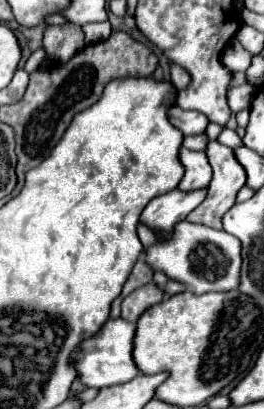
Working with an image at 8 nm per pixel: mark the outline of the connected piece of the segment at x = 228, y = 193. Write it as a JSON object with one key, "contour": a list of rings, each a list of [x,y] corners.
{"contour":[[[209,142],[205,152],[213,168],[209,196],[187,216],[187,220],[221,230],[223,214],[235,204],[237,192],[245,186],[245,170],[237,162],[233,150],[219,142]]]}

